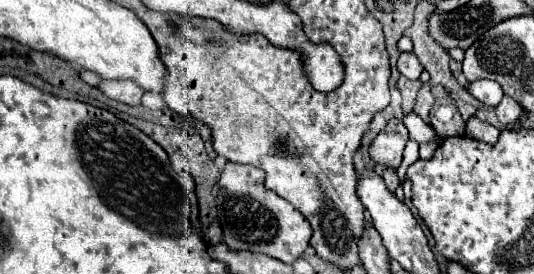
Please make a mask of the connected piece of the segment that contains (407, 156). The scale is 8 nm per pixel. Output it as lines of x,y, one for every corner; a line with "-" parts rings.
410,140
408,144
406,144
406,150
403,153
402,162
397,169
397,174
399,178
399,182
402,185
406,179
406,170
408,166
412,164
412,162
416,162
420,158
420,154
418,154
418,142
416,140

